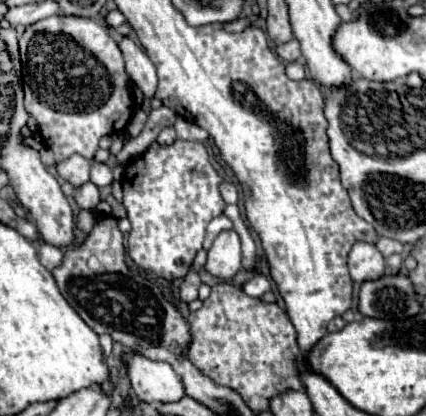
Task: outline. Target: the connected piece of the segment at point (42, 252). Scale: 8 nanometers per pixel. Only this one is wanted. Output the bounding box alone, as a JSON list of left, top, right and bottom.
[37,243,63,271]

